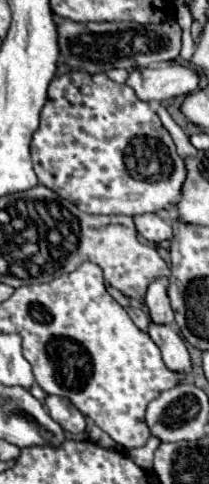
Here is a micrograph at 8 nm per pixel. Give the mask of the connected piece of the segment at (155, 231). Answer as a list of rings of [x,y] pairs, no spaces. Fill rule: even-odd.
[[[143,213],[143,215],[135,215],[133,217],[135,227],[139,231],[139,235],[143,235],[145,239],[153,241],[153,243],[161,243],[165,239],[171,239],[171,225],[167,225],[161,217],[157,217],[155,213]]]

